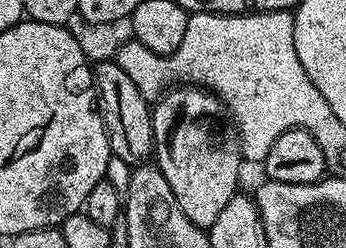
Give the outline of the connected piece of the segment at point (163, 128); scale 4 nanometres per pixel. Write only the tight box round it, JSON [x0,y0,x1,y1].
[151,83,242,231]

